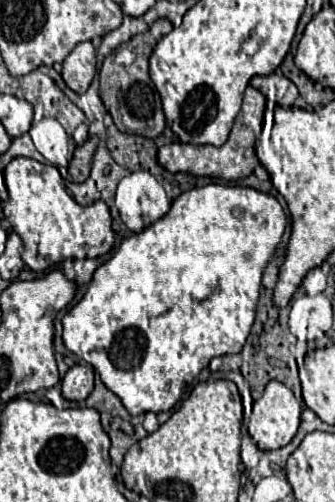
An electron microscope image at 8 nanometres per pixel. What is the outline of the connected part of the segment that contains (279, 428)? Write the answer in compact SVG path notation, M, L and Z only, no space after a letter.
M271 380L267 384L263 396L257 402L253 402L253 414L249 420L249 434L261 450L283 448L297 434L297 428L301 423L300 416L301 404L295 400L293 392L285 384L281 384L279 380Z

